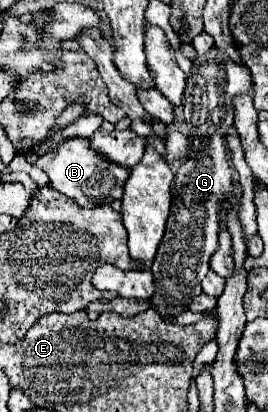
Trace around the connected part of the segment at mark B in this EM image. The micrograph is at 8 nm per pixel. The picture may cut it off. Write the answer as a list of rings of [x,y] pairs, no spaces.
[[[85,138],[65,140],[57,148],[57,152],[39,156],[33,166],[47,172],[53,190],[75,200],[83,208],[103,206],[103,204],[111,204],[113,200],[119,200],[123,196],[125,178],[129,174],[129,170],[121,170],[119,166],[113,166],[111,162],[97,158],[93,154],[93,150],[89,150],[89,140],[85,140]]]

